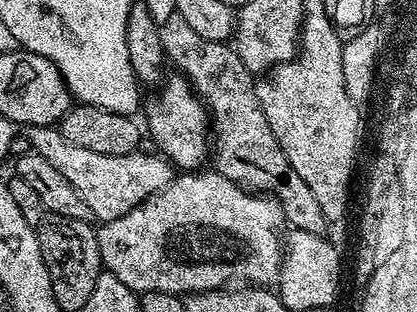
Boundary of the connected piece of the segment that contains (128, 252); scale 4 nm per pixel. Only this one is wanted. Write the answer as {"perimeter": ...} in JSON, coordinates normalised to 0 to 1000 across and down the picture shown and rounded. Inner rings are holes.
{"perimeter":[[[492,538],[480,551],[427,554],[350,647],[314,667],[314,679],[240,715],[230,744],[245,856],[259,875],[285,885],[285,897],[295,897],[321,942],[400,936],[451,949],[547,920],[556,891],[580,891],[580,907],[619,923],[652,920],[674,888],[679,740],[686,724],[683,686],[662,635],[600,615],[544,577],[544,564]]]}

